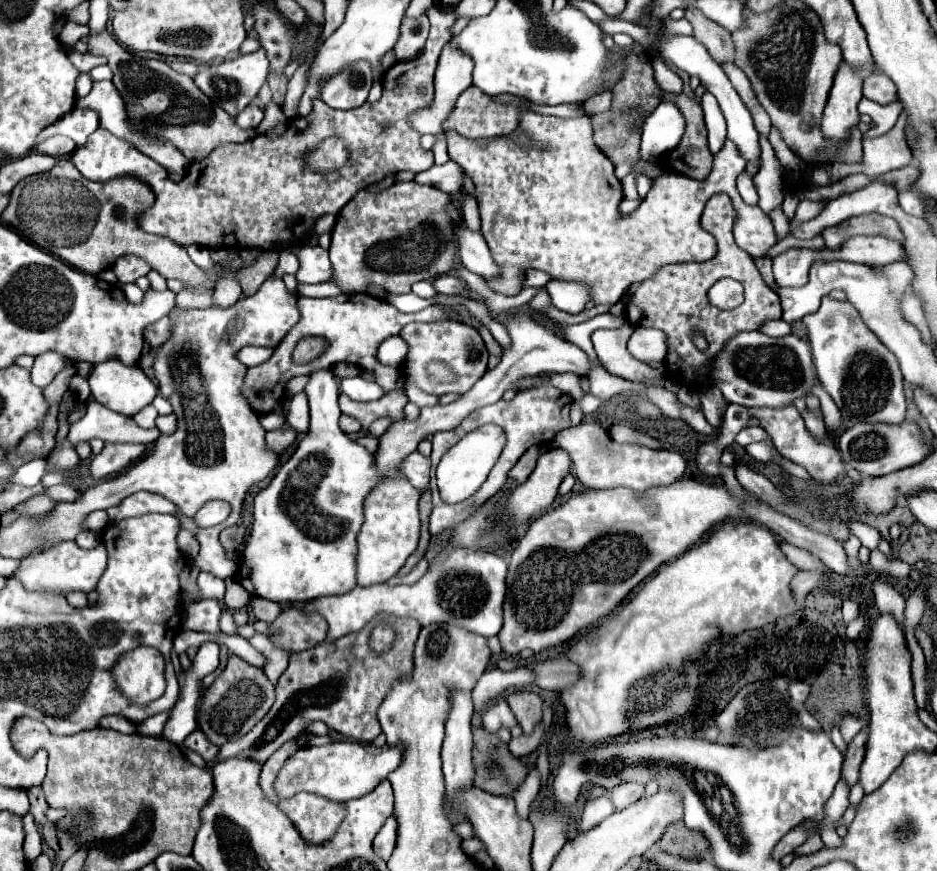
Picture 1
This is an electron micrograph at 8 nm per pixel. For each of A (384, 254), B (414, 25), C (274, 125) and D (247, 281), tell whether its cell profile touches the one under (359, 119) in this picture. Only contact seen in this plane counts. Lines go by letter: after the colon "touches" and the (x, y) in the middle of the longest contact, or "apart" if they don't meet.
A: touches (353, 197)
B: touches (424, 44)
C: touches (274, 134)
D: touches (268, 250)

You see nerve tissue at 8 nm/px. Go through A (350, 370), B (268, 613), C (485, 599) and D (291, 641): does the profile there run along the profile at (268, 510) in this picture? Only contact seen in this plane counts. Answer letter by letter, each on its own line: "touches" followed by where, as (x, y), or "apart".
A: touches (334, 374)
B: touches (268, 599)
C: touches (330, 595)
D: touches (293, 604)

